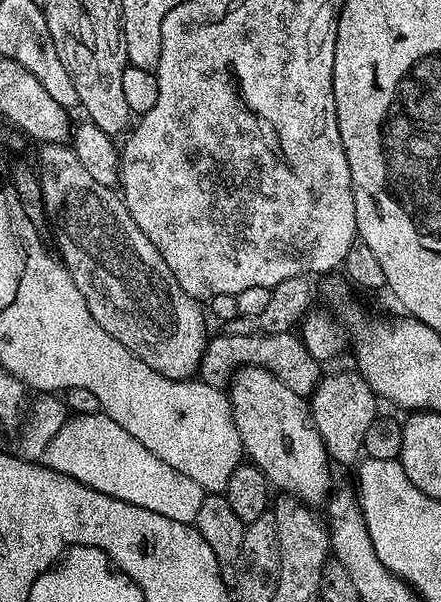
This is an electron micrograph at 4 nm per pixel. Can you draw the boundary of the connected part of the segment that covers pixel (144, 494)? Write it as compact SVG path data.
M103 412L69 417L46 446L42 462L54 472L70 476L106 496L126 500L138 508L158 512L158 516L189 524L195 523L206 493L190 480L190 476L174 472L166 460L158 460L154 452L142 448L122 424L114 424L114 420Z

